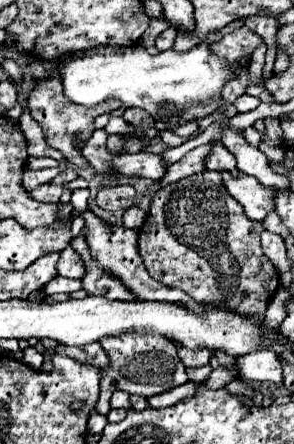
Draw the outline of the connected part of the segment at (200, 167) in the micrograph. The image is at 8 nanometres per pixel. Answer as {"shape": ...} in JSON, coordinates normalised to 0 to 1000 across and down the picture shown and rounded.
{"shape":[[[690,327],[690,331],[663,331],[656,340],[643,340],[616,363],[588,367],[575,381],[568,381],[568,394],[561,403],[534,408],[541,421],[554,417],[575,417],[575,412],[602,412],[609,403],[622,399],[643,399],[656,390],[677,390],[677,385],[697,385],[697,358],[704,358],[704,345],[718,340],[718,327]]]}

